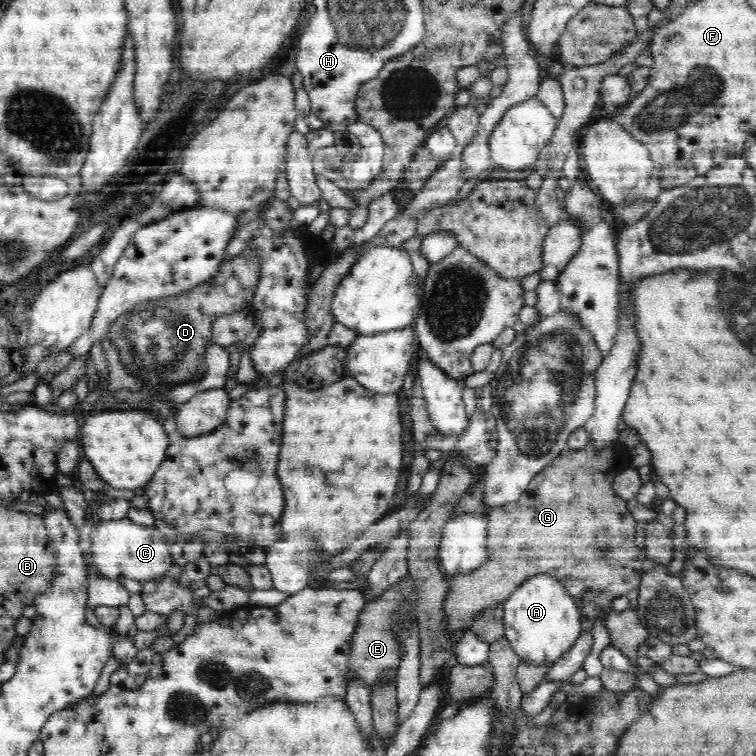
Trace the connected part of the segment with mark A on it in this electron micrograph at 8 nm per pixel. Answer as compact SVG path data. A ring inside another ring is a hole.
M542 572L528 577L502 605L504 637L520 657L520 662L553 664L576 642L582 632L582 618L575 598L552 574Z

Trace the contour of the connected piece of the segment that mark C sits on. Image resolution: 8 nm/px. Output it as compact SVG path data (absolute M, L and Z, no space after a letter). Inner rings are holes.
M128 517L122 518L122 520L110 520L110 522L106 522L105 520L99 520L96 529L91 532L91 538L92 538L92 548L91 550L91 557L90 557L90 563L86 563L86 568L88 568L88 578L89 578L89 571L94 570L102 577L110 578L110 579L116 579L120 580L122 578L130 578L130 579L136 579L143 581L147 578L158 578L161 576L161 574L166 574L168 572L168 569L172 564L174 563L174 559L172 559L172 554L170 553L170 546L166 540L164 540L164 536L155 526L138 526L138 523L130 520Z

